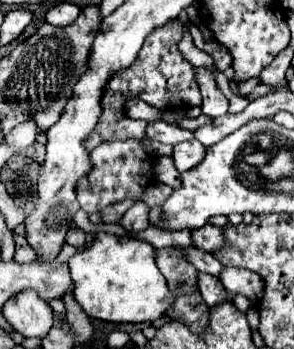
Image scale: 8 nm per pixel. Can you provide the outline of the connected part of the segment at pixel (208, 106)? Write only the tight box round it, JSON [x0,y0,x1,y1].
[195,68,229,118]

